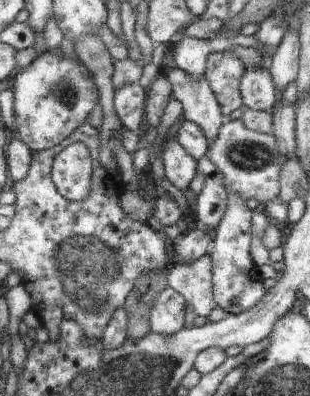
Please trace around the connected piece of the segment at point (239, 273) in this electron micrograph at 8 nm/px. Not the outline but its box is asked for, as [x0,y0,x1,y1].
[210,194,270,315]

